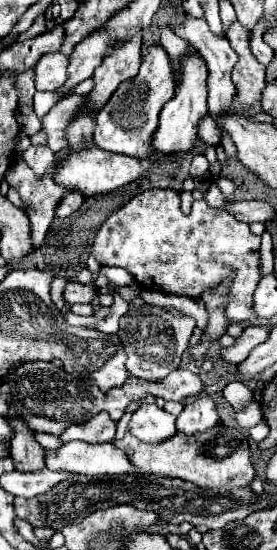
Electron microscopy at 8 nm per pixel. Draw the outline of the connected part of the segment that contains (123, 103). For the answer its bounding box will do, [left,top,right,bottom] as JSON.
[94,46,176,158]

